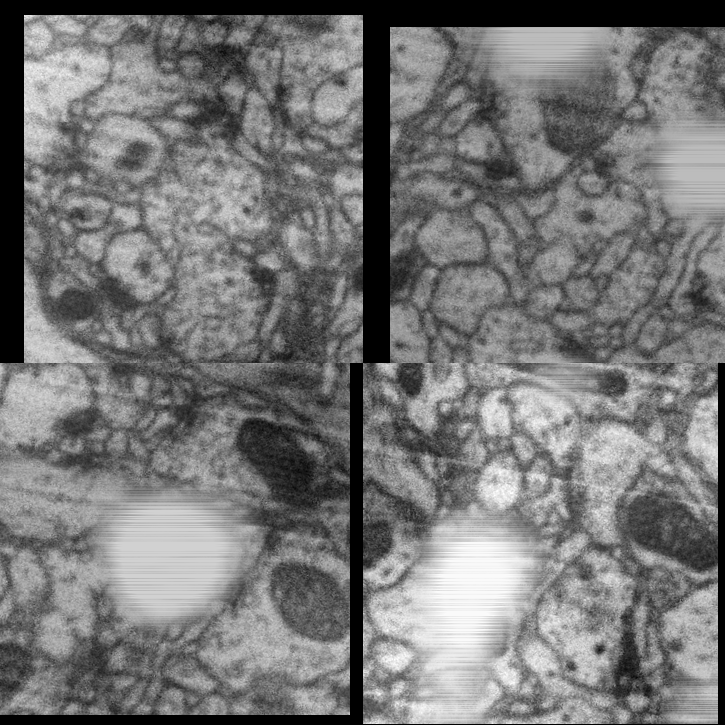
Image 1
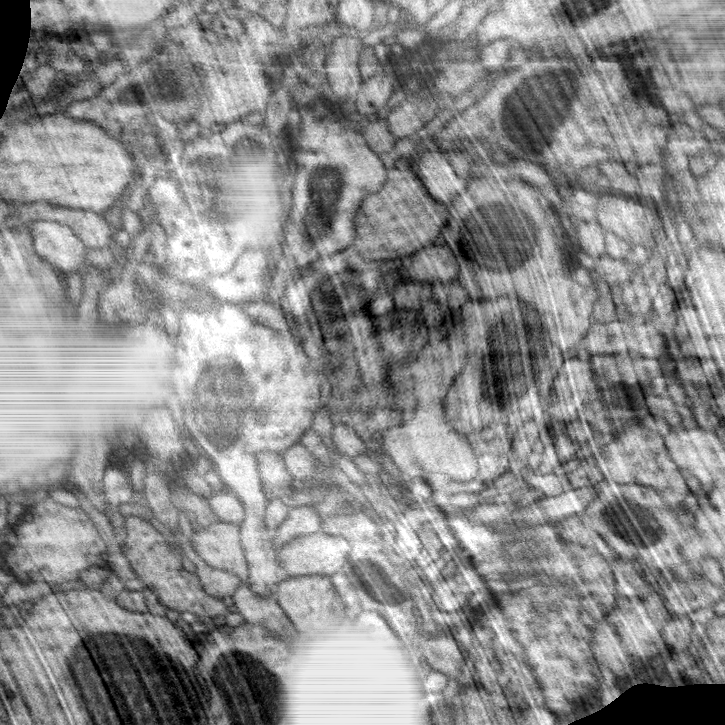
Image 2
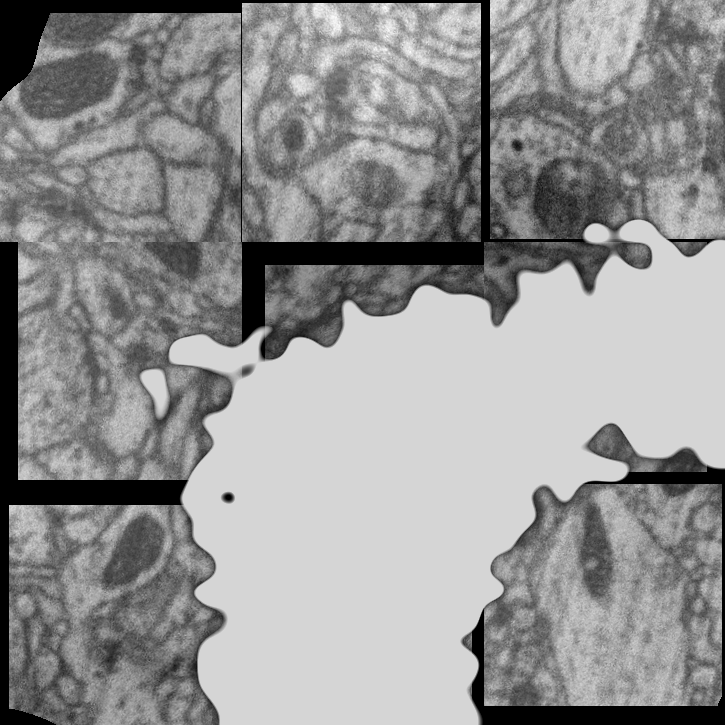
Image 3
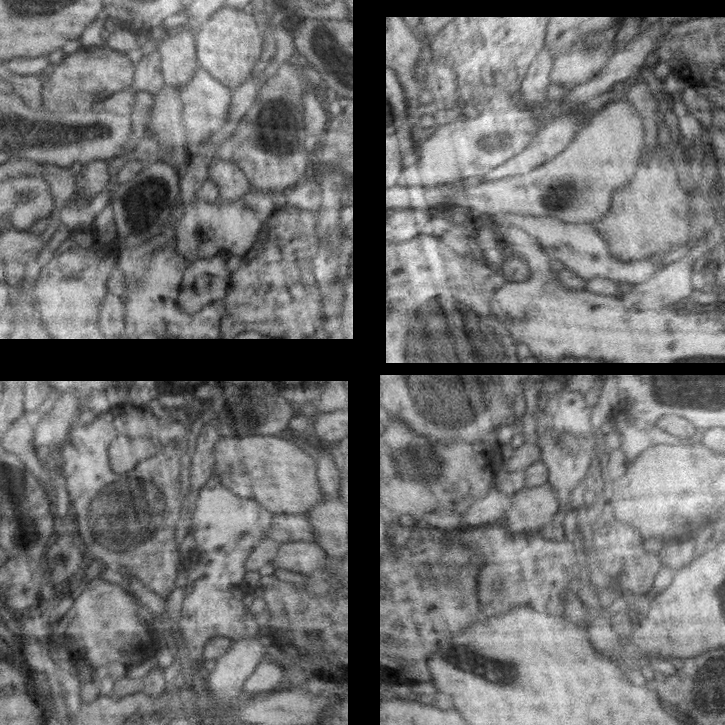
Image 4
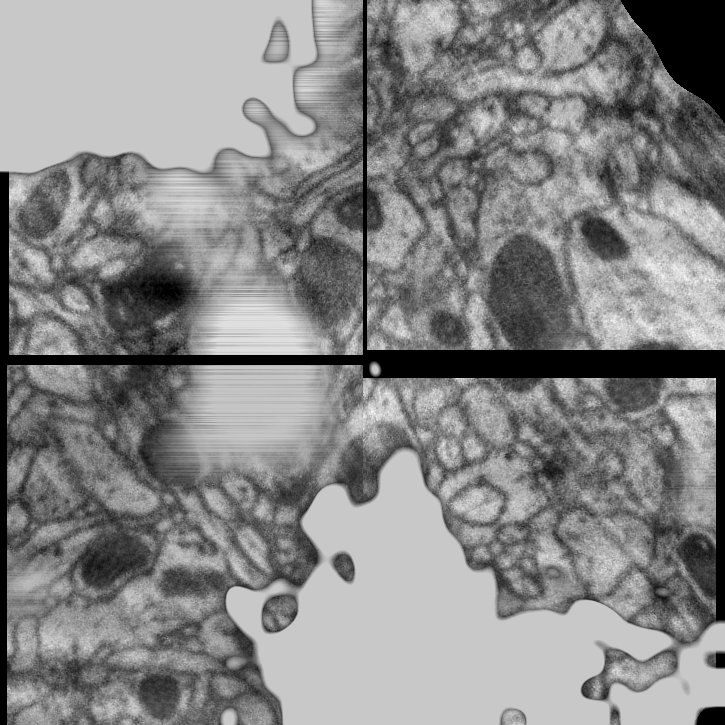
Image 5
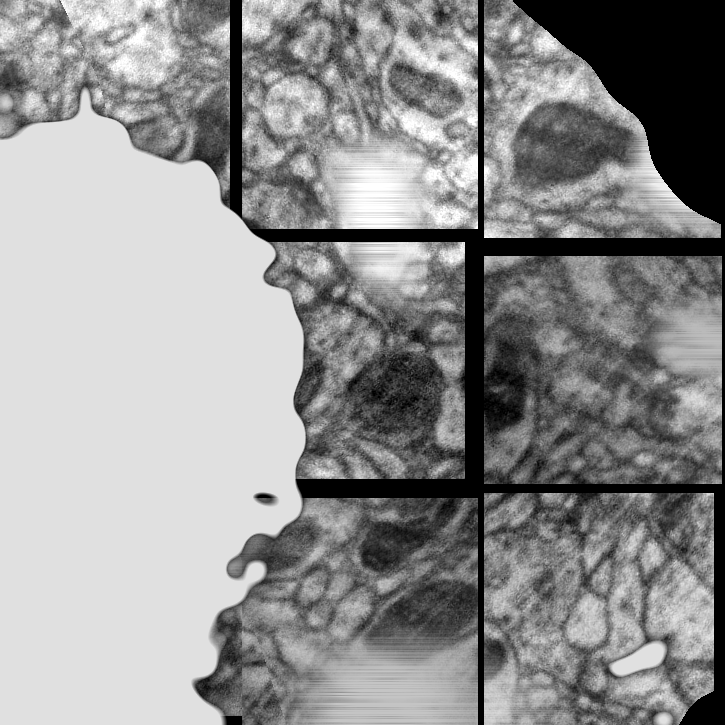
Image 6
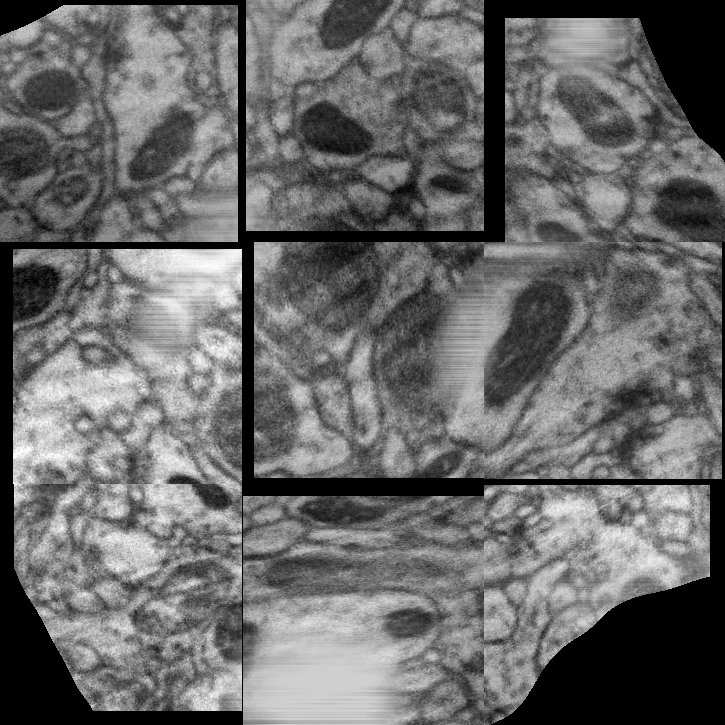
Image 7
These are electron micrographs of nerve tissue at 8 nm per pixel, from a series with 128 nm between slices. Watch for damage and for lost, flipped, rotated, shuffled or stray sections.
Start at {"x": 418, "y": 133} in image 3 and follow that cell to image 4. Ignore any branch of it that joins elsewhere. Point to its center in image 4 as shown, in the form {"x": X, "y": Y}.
{"x": 113, "y": 322}

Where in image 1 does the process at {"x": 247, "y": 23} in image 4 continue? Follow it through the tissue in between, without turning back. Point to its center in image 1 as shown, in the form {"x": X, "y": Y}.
{"x": 462, "y": 292}

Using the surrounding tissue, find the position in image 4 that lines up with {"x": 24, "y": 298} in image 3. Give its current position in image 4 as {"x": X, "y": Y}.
{"x": 414, "y": 31}

